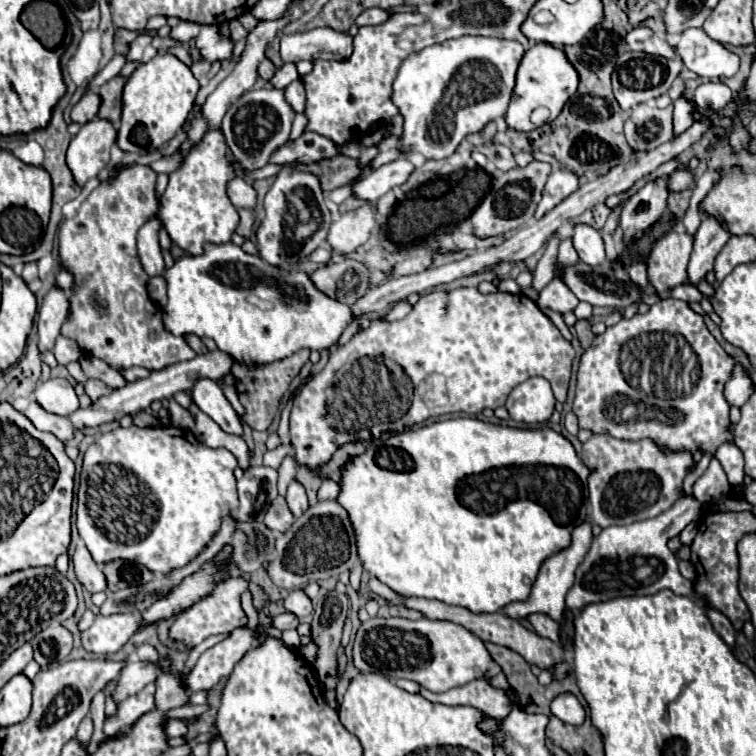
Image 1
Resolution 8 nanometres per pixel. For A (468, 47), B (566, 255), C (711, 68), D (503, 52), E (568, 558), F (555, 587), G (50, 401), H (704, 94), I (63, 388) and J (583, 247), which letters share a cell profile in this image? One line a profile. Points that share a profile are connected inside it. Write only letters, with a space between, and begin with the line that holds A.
A D
B
C
E F
G I
H
J

